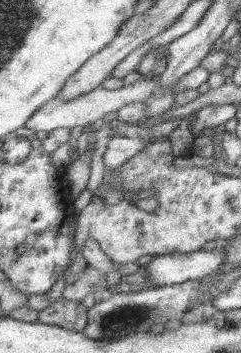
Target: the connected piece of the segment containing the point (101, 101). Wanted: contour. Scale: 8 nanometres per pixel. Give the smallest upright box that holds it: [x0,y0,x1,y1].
[27,78,157,133]

